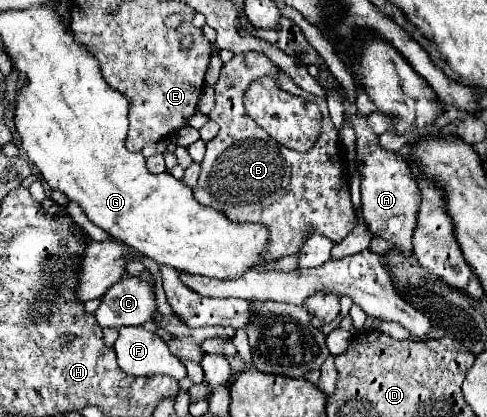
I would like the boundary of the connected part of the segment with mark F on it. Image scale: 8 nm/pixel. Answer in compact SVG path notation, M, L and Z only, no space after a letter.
M122 327L114 349L120 369L128 375L170 375L174 379L186 377L186 367L170 353L166 341L144 327Z

